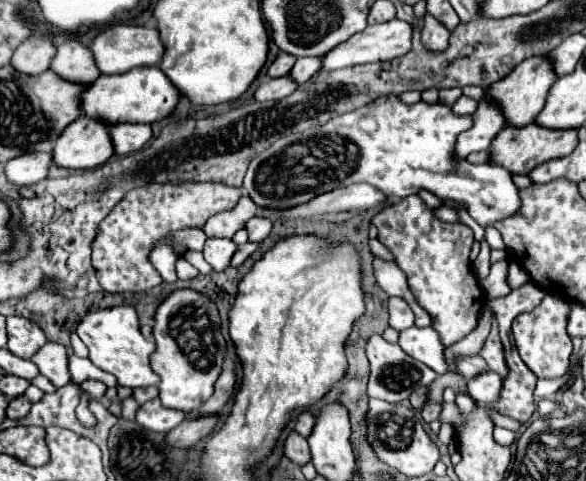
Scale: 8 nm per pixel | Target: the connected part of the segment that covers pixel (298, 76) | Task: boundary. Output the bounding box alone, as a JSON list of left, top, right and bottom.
[290,58,322,84]

